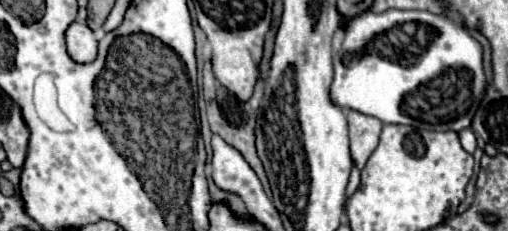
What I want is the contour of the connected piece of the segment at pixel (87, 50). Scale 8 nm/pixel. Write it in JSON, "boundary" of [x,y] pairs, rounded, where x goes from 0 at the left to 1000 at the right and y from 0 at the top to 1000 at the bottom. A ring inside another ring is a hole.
{"boundary":[[[144,95],[132,130],[132,225],[136,242],[156,268],[171,277],[183,268],[191,242],[191,173],[171,104]]]}

